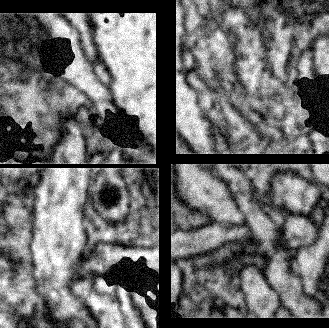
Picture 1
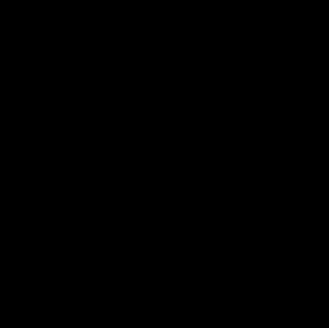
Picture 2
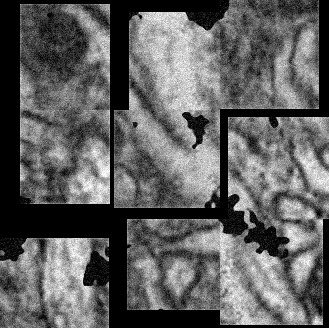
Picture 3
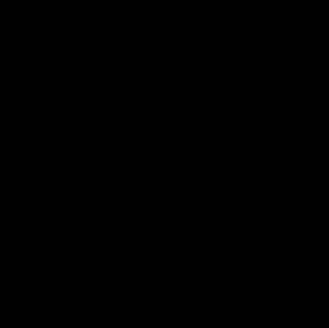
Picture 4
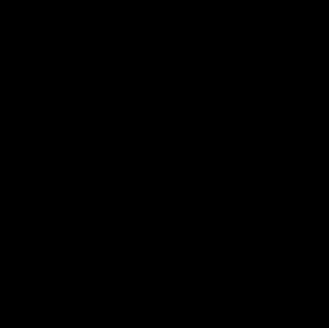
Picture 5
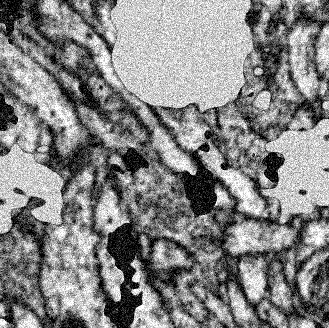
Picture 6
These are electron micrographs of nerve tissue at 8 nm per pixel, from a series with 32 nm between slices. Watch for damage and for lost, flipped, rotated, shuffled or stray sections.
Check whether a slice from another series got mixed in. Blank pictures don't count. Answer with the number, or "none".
none

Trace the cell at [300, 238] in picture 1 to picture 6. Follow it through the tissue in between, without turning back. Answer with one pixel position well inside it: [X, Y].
[319, 234]

